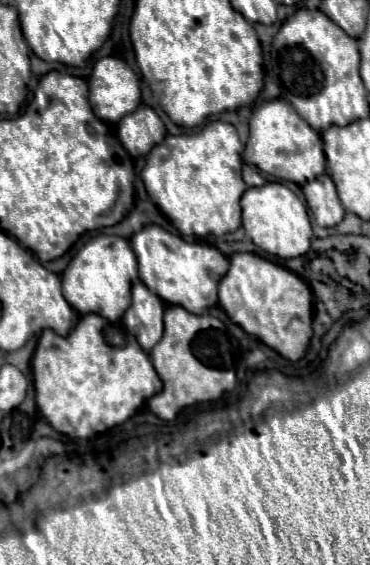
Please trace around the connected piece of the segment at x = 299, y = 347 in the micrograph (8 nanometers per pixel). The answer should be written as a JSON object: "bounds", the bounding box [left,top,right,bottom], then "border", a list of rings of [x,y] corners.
{"bounds":[223,253,311,361],"border":[[[235,253],[231,257],[231,267],[227,271],[227,277],[223,277],[223,293],[243,293],[241,305],[223,305],[229,317],[239,323],[247,333],[255,335],[261,339],[265,345],[275,349],[279,355],[283,355],[289,361],[297,361],[305,355],[311,339],[311,289],[303,279],[299,279],[295,273],[289,269],[277,267],[269,261],[263,261],[261,265],[261,277],[259,277],[259,265],[255,265],[255,255],[253,253]]]}

